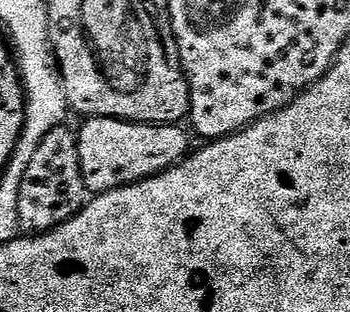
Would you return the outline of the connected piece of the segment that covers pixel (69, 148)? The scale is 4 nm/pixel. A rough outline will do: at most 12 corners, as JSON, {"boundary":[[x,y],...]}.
{"boundary":[[51,130],[19,186],[21,232],[42,234],[87,203],[77,133]]}

